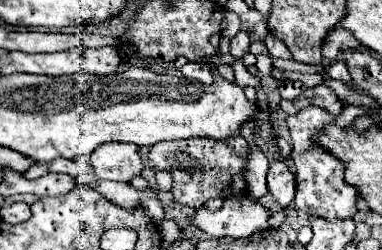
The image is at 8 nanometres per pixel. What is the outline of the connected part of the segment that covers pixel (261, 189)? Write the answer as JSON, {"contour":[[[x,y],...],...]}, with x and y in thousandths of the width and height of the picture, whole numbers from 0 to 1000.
{"contour":[[[641,504],[641,536],[636,552],[652,568],[657,584],[657,632],[647,648],[647,688],[641,688],[641,712],[647,712],[647,768],[657,784],[699,784],[704,776],[704,752],[699,752],[699,680],[704,680],[704,640],[694,632],[694,616],[668,584],[668,552],[657,544],[657,520],[652,504]]]}

